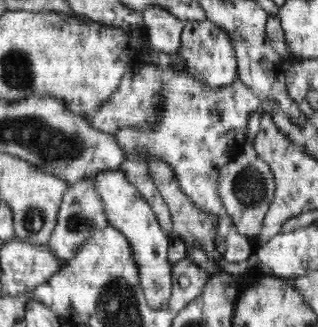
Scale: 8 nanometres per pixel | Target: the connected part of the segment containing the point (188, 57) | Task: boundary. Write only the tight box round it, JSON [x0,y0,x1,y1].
[178,19,238,90]

